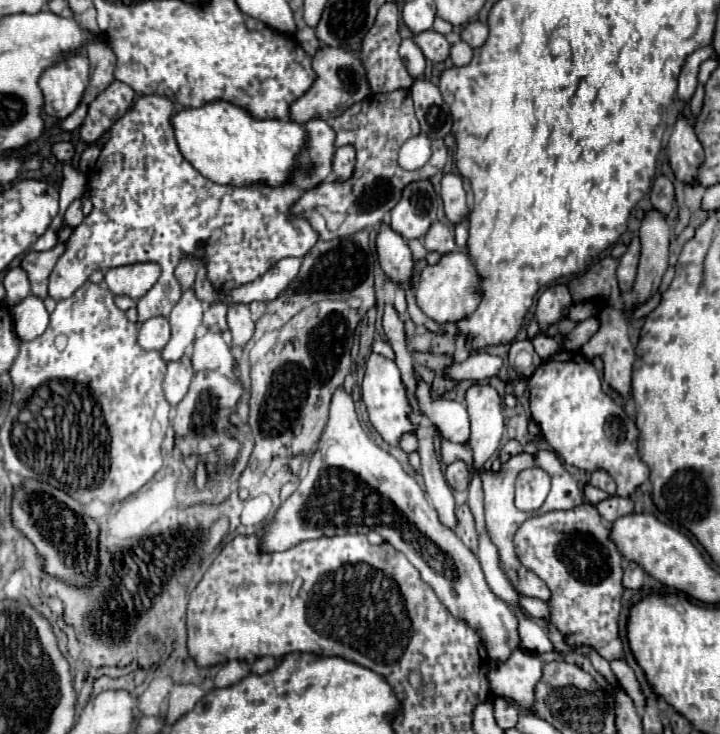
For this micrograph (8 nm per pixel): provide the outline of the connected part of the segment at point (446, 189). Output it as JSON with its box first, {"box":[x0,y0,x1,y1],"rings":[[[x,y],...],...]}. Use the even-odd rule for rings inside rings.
{"box":[441,173,469,225],"rings":[[[455,173],[443,175],[443,181],[441,181],[441,199],[443,199],[445,215],[447,215],[447,219],[453,225],[457,225],[459,221],[467,219],[467,215],[469,215],[467,193],[463,189],[463,179],[459,175],[455,175]]]}

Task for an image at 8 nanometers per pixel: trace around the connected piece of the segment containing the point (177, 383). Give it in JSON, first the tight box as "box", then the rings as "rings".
{"box":[163,355,193,407],"rings":[[[185,355],[185,359],[179,359],[179,361],[173,361],[167,365],[163,391],[165,391],[165,399],[171,403],[171,407],[175,407],[185,397],[191,377],[193,377],[193,367],[191,367],[191,359],[187,355]]]}

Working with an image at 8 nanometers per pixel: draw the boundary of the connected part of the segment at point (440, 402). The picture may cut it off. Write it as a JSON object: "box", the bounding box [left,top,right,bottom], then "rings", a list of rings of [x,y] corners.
{"box":[417,375,469,443],"rings":[[[417,375],[417,401],[421,413],[439,429],[439,433],[453,441],[465,443],[469,439],[469,415],[463,403],[437,397],[433,399],[429,393],[429,385]]]}

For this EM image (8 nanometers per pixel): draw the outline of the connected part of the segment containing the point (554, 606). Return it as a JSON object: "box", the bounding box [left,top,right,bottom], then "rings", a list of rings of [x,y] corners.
{"box":[515,503,625,661],"rings":[[[583,503],[569,511],[551,511],[551,513],[527,519],[515,535],[515,551],[521,563],[547,583],[551,591],[551,597],[547,601],[549,623],[565,635],[565,643],[569,647],[573,649],[591,647],[607,661],[625,657],[623,641],[619,637],[619,613],[621,613],[621,595],[623,595],[623,585],[621,585],[623,559],[617,547],[613,545],[613,541],[609,539],[609,525],[601,519],[595,505]]]}

